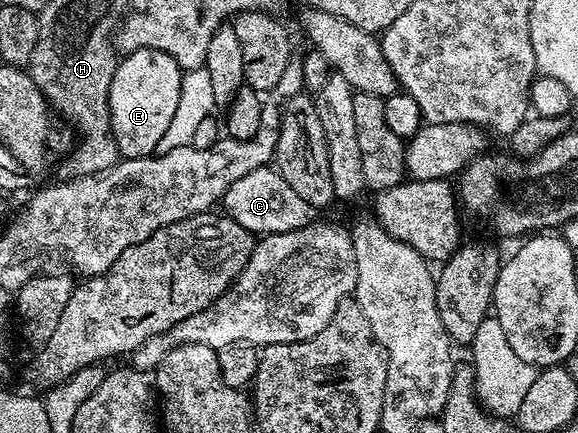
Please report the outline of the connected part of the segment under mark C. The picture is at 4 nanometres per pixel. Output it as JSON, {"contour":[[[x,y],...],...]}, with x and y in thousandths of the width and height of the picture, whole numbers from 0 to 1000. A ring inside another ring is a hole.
{"contour":[[[458,383],[434,395],[426,409],[412,413],[393,439],[382,462],[394,501],[405,517],[441,547],[493,540],[522,531],[535,510],[526,494],[529,476],[519,460],[491,436],[479,390]]]}

